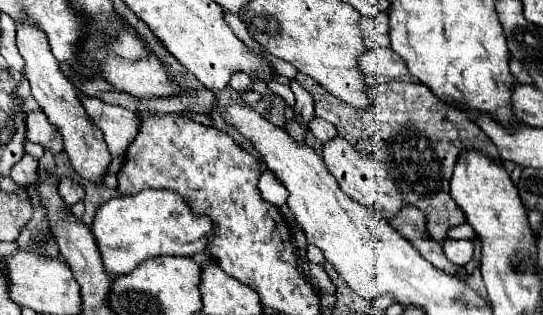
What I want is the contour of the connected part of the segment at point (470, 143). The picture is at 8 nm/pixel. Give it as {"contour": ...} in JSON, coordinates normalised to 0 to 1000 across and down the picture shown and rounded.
{"contour":[[[549,232],[545,254],[578,308],[582,371],[593,371],[604,390],[611,390],[619,403],[622,429],[634,435],[659,486],[667,486],[667,492],[685,492],[689,486],[689,492],[696,492],[700,511],[711,517],[718,568],[729,581],[729,594],[740,619],[740,638],[748,651],[770,657],[785,683],[785,727],[792,740],[792,759],[810,771],[810,765],[821,759],[825,727],[843,721],[843,714],[855,708],[855,676],[843,663],[843,651],[832,638],[832,625],[825,613],[829,606],[832,537],[836,537],[836,517],[847,492],[847,473],[877,467],[877,473],[891,473],[902,498],[913,498],[913,511],[921,511],[921,498],[917,498],[917,473],[899,441],[899,429],[888,410],[880,410],[866,384],[866,371],[858,359],[851,359],[851,346],[825,340],[785,270],[759,263],[759,257],[711,257],[711,263],[689,270],[689,295],[685,295],[689,327],[685,327],[685,340],[659,346],[659,340],[648,340],[648,333],[634,327],[630,314],[615,308],[593,270],[586,270],[578,251],[571,251],[556,232]]]}

